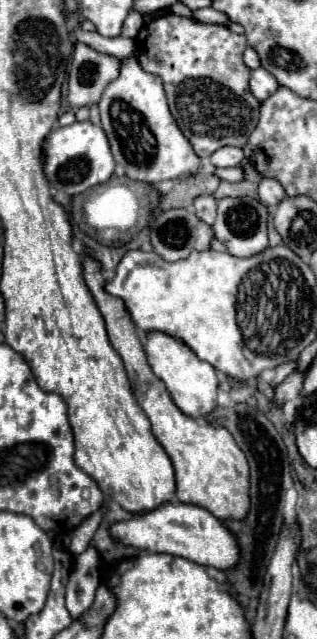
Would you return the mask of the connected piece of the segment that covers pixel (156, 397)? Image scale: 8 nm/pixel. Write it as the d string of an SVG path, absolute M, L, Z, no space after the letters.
M87 258L83 264L85 282L95 298L99 312L105 318L107 334L113 348L123 358L133 394L137 404L143 408L151 422L151 432L157 442L165 448L167 456L173 462L175 478L177 478L177 498L183 504L195 504L209 510L219 520L231 518L245 518L249 512L249 466L245 462L245 454L235 444L233 436L225 428L215 428L201 420L185 416L171 400L165 384L153 374L151 366L147 364L147 356L141 344L137 330L133 330L133 322L129 322L129 314L125 314L125 306L121 306L119 298L105 294L105 278L101 276L101 266Z

